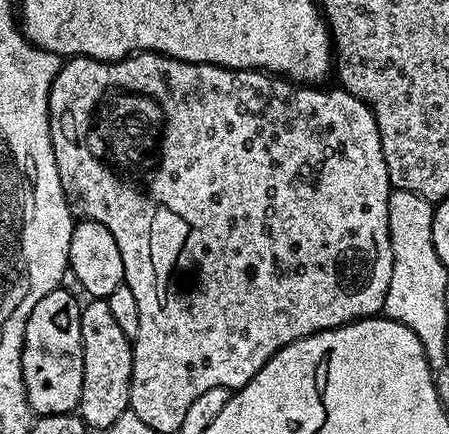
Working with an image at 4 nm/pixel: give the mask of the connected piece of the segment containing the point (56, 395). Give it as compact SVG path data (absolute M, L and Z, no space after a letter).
M57 289L46 293L38 305L34 305L34 313L26 321L26 333L22 345L22 381L26 385L28 404L36 415L53 415L54 413L75 412L80 406L82 393L82 373L84 358L82 357L82 329L80 328L81 300L76 300L65 289Z

